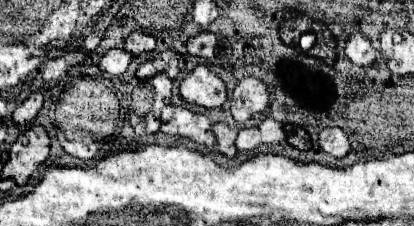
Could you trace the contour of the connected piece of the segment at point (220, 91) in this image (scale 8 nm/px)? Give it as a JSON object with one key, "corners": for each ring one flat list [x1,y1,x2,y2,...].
{"corners":[[198,64,180,84,180,96,188,104,218,108,226,102,226,84,204,64]]}

